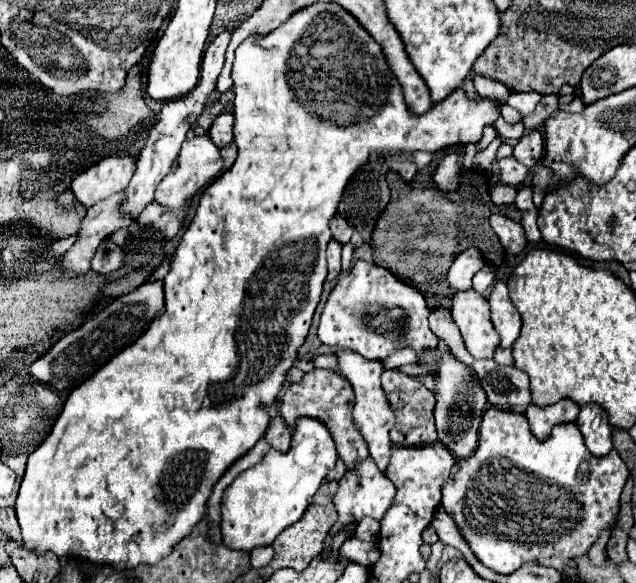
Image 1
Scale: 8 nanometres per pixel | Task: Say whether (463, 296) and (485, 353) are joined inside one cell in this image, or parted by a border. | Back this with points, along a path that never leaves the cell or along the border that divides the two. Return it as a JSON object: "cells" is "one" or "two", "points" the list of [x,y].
{"cells":"one","points":[[477,331]]}

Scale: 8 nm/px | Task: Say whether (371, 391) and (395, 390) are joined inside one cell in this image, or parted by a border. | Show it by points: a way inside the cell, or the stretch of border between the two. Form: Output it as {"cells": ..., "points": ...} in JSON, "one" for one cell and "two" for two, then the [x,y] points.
{"cells":"two","points":[[383,370],[381,386],[395,417],[393,427],[389,432],[393,445]]}

